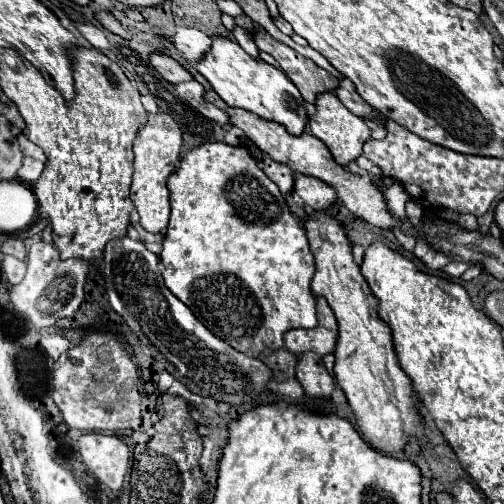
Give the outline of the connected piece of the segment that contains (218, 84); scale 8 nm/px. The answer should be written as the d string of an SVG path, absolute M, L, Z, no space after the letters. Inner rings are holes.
M212 37L212 49L196 65L196 71L226 101L226 105L246 109L268 121L276 121L284 125L290 135L300 135L304 131L308 115L296 85L288 81L280 69L264 63L262 59L252 59L238 43L226 37Z

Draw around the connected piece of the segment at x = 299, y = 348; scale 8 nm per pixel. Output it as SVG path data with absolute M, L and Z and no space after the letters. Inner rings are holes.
M316 297L316 315L318 325L314 329L290 329L284 333L284 343L292 353L300 355L304 351L314 351L316 355L324 357L334 351L338 325L332 309L322 297Z

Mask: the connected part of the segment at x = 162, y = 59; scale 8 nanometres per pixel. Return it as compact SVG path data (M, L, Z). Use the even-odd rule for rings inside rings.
M152 53L150 55L150 63L166 81L170 81L174 85L192 79L192 73L182 63L178 63L176 59L172 59L166 53Z

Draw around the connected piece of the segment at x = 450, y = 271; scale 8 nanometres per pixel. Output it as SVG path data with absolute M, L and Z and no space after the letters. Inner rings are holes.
M452 261L452 263L448 263L442 271L444 271L446 275L450 275L450 277L462 277L462 273L464 273L468 267L472 267L472 265L460 263L460 261Z

